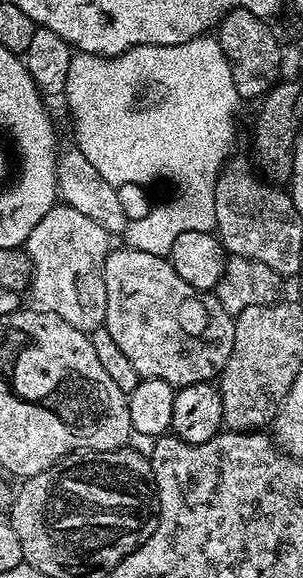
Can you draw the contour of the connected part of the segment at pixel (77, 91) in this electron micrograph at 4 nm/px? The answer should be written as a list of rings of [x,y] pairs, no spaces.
[[[213,35],[197,36],[176,46],[141,44],[119,56],[78,52],[72,58],[72,66],[68,66],[65,100],[74,119],[76,147],[88,162],[101,167],[109,184],[159,184],[170,191],[170,201],[155,203],[146,219],[127,221],[122,233],[125,245],[141,248],[144,254],[169,257],[172,242],[180,234],[188,234],[188,230],[215,231],[214,195],[225,156],[234,144],[234,119],[238,116],[240,97],[232,82],[232,66]]]

